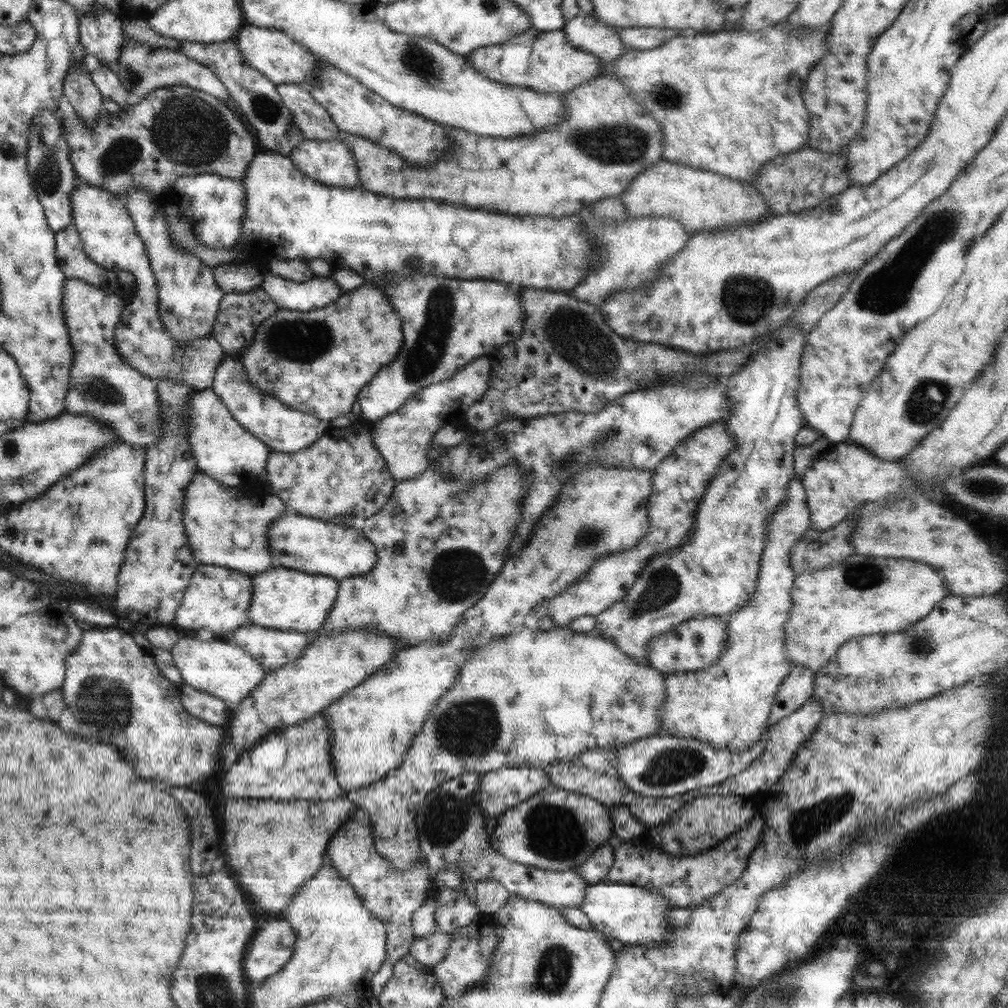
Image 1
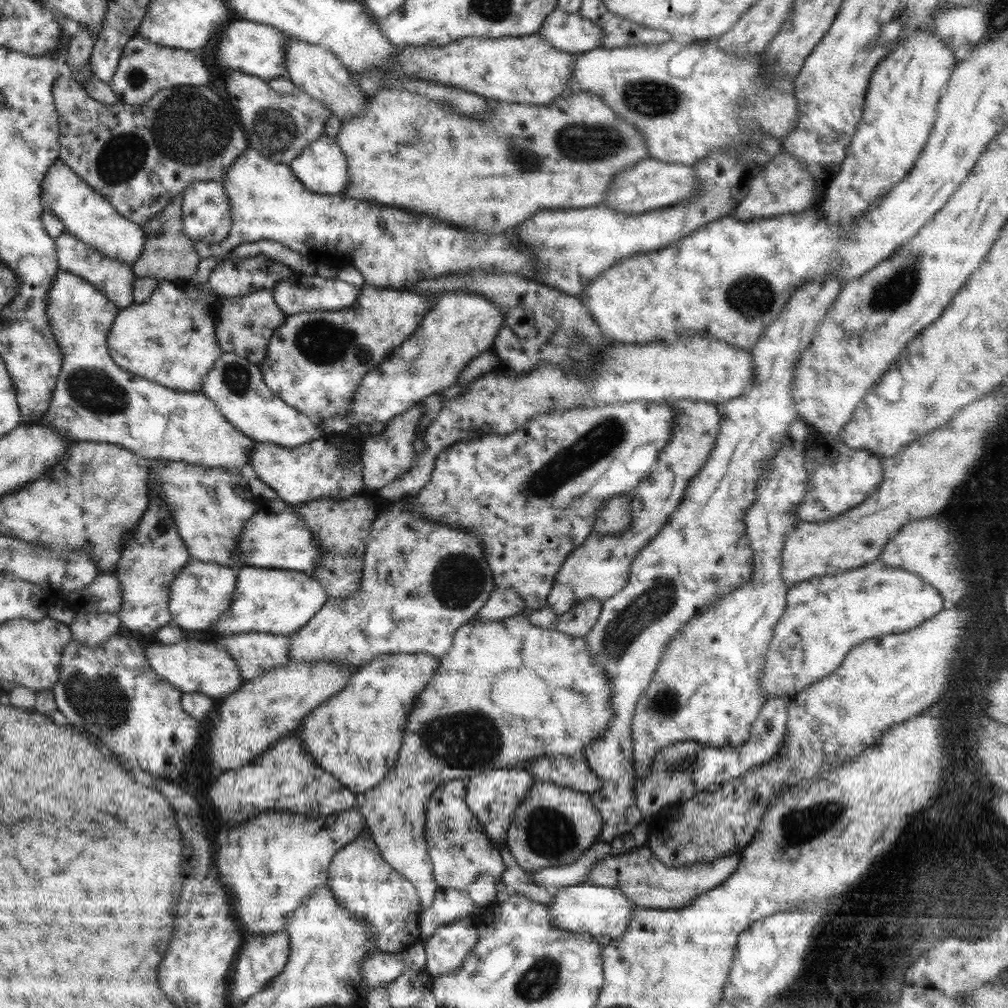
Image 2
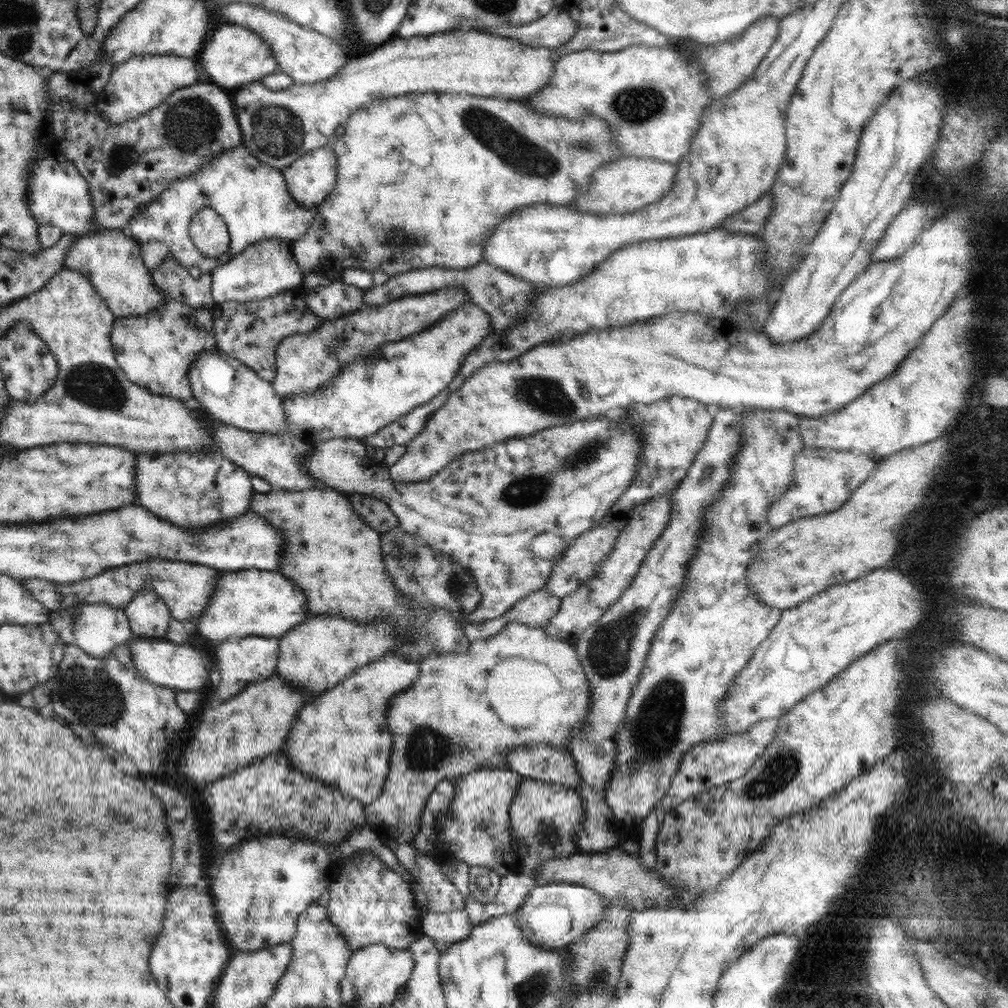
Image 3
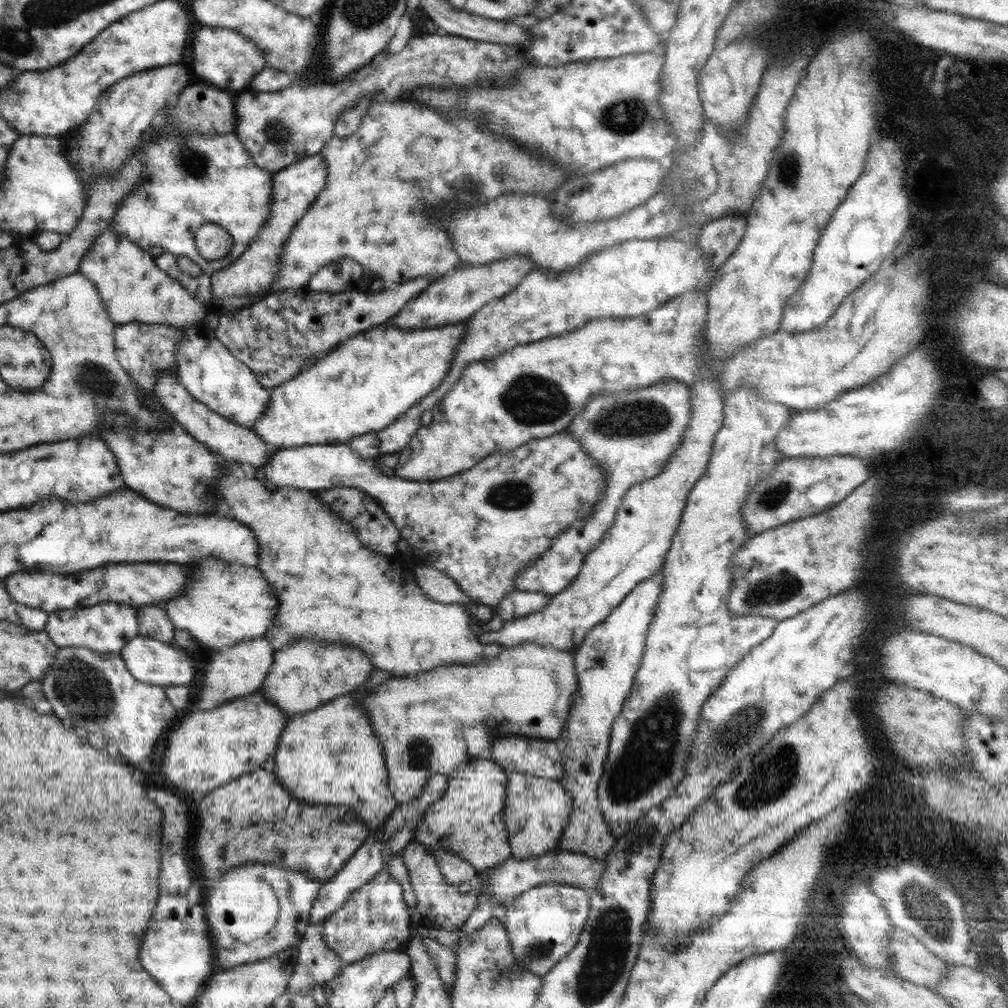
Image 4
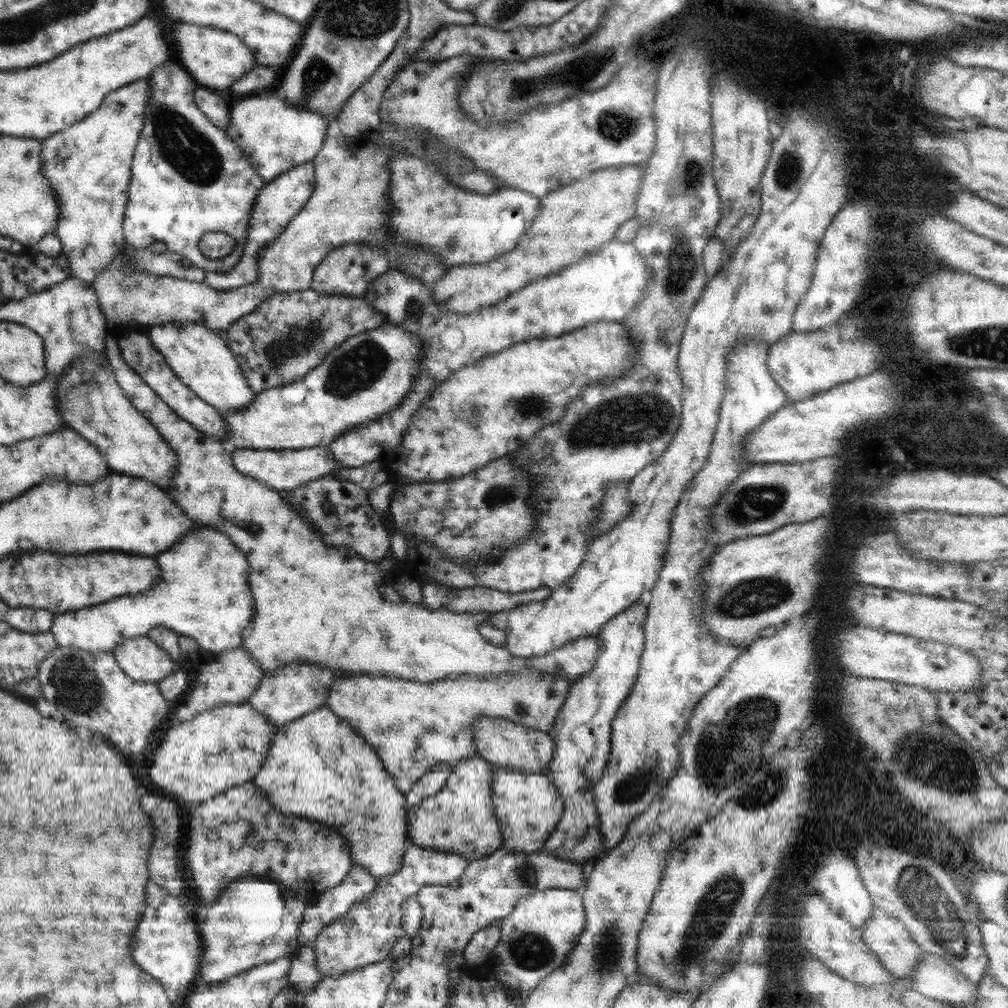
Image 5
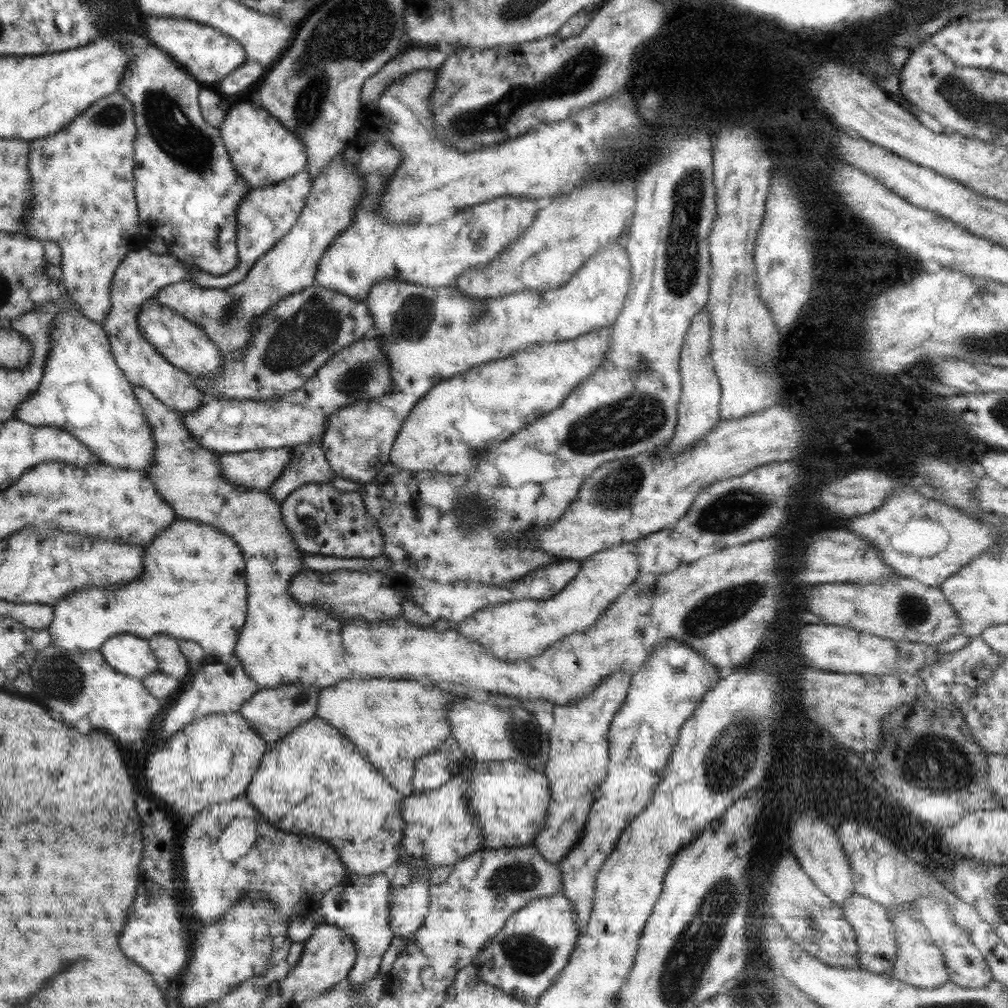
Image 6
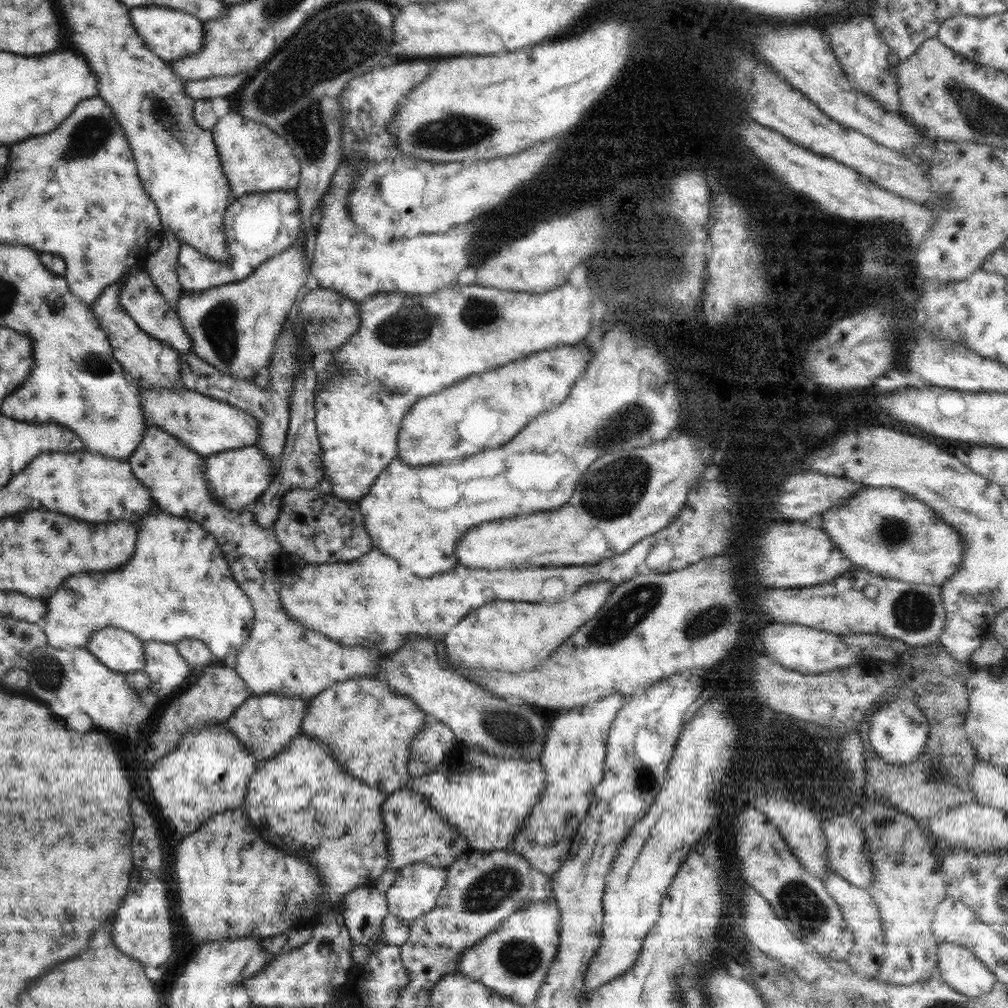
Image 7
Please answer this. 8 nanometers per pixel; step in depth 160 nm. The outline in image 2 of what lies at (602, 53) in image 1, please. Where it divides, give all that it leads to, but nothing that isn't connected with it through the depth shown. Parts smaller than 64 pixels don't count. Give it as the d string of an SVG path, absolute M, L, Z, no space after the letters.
M555 8L543 19L537 30L541 38L555 50L565 53L585 53L601 47L603 31L579 13Z

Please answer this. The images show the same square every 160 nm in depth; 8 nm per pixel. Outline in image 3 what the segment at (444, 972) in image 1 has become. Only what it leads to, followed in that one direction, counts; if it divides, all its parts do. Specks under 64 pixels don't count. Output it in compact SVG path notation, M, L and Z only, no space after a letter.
M463 910L446 913L424 912L420 917L421 932L433 941L437 952L469 936L472 924Z

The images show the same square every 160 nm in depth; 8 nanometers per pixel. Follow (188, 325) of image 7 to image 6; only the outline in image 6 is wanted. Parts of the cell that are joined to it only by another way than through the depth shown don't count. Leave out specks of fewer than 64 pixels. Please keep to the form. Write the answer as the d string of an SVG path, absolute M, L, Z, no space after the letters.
M339 153L331 158L328 165L325 165L316 177L312 178L308 196L295 219L294 225L253 263L253 266L251 266L241 282L223 289L202 287L191 281L174 282L156 290L154 300L161 306L174 310L185 320L197 325L205 333L207 340L211 340L213 346L222 352L224 358L229 358L230 352L234 350L241 352L251 340L250 330L255 319L258 319L282 296L296 293L315 284L314 276L319 258L328 248L329 243L340 232L344 232L346 228L349 228L350 222L353 220L356 204L360 200L361 193L363 193L361 181L362 178L358 177L358 174L344 161L343 154Z

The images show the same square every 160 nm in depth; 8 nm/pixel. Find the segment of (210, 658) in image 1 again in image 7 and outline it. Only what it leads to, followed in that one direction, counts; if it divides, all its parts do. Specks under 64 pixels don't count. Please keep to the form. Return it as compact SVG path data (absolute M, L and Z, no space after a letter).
M106 626L91 633L86 646L93 658L118 673L143 671L142 641L125 630Z

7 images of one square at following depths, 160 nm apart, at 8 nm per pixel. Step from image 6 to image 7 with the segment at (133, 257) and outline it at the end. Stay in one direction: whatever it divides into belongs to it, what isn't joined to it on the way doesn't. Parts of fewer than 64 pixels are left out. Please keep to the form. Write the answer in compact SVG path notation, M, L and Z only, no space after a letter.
M121 281L106 286L89 306L111 345L112 357L121 365L125 375L140 388L175 390L180 384L180 355L169 345L145 334L129 318L119 302L121 287Z

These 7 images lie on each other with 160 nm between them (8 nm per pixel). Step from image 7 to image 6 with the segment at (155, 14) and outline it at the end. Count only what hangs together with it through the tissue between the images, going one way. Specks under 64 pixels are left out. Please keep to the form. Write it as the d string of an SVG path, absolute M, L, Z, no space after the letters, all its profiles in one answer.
M149 16L143 20L143 28L148 41L151 40L153 46L161 50L200 86L209 87L219 83L219 80L247 61L243 48L235 40L200 22L172 16Z

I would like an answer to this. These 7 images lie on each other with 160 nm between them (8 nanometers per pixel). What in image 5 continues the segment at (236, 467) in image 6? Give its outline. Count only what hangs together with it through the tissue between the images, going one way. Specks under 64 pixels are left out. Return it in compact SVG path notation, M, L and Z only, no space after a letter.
M307 447L287 450L255 450L248 448L231 448L232 465L237 473L262 482L276 491L285 493L294 488L307 484L319 478L329 477L336 468L340 468L340 462L333 458L327 447Z

